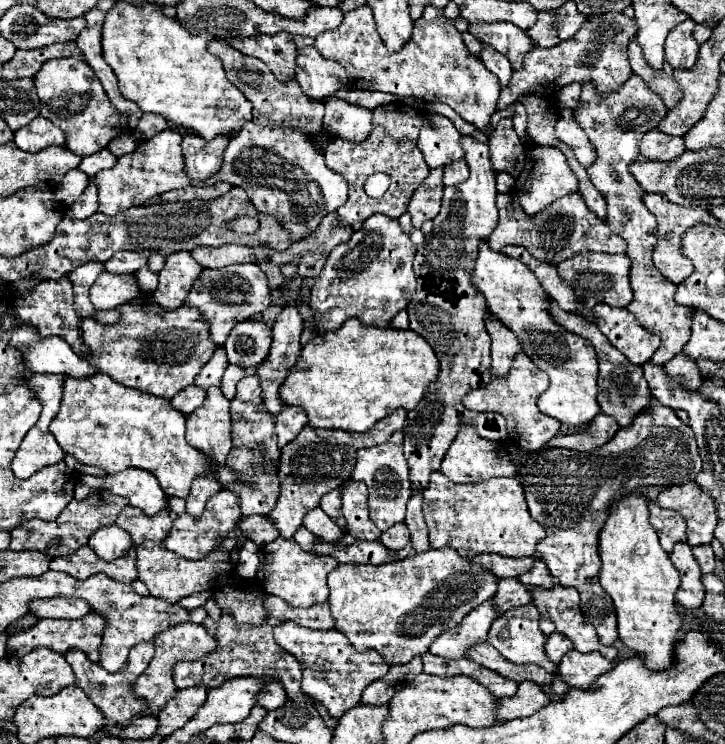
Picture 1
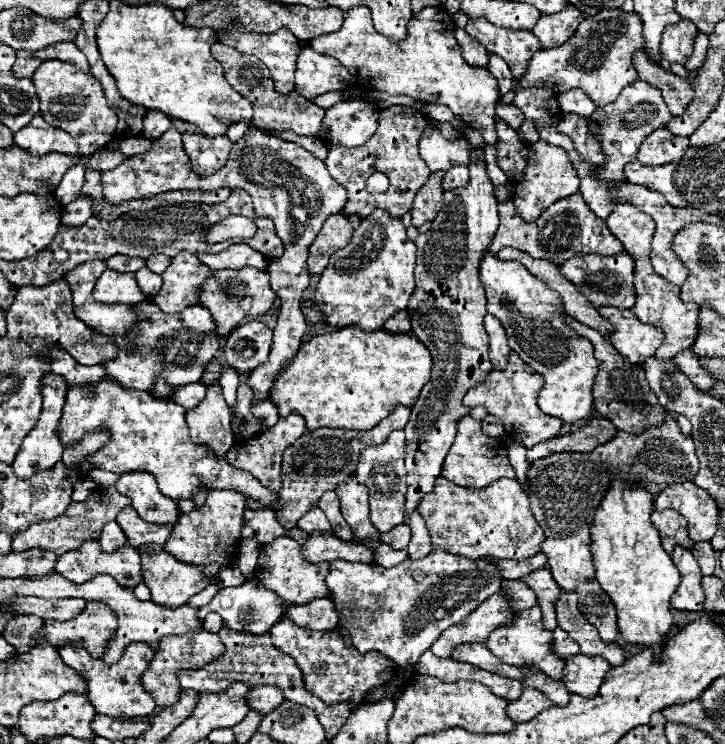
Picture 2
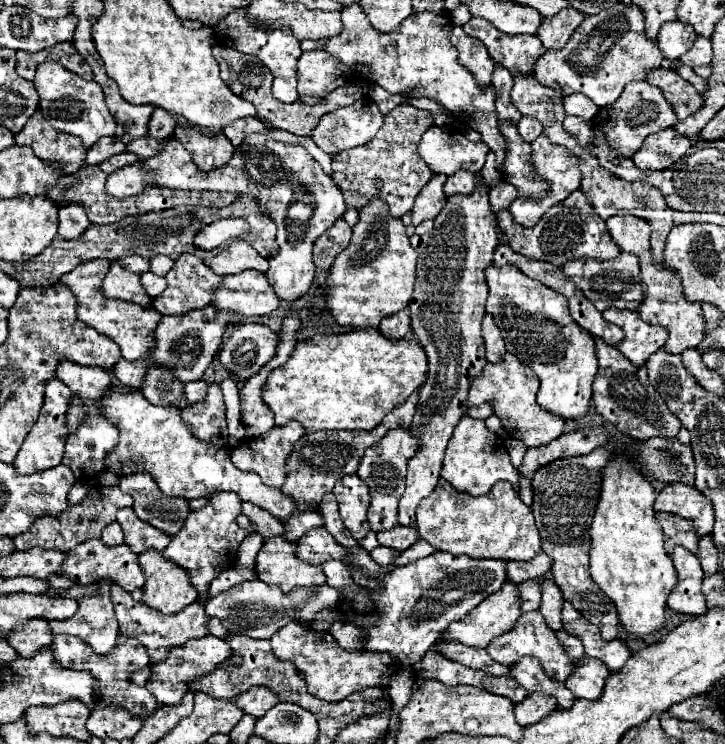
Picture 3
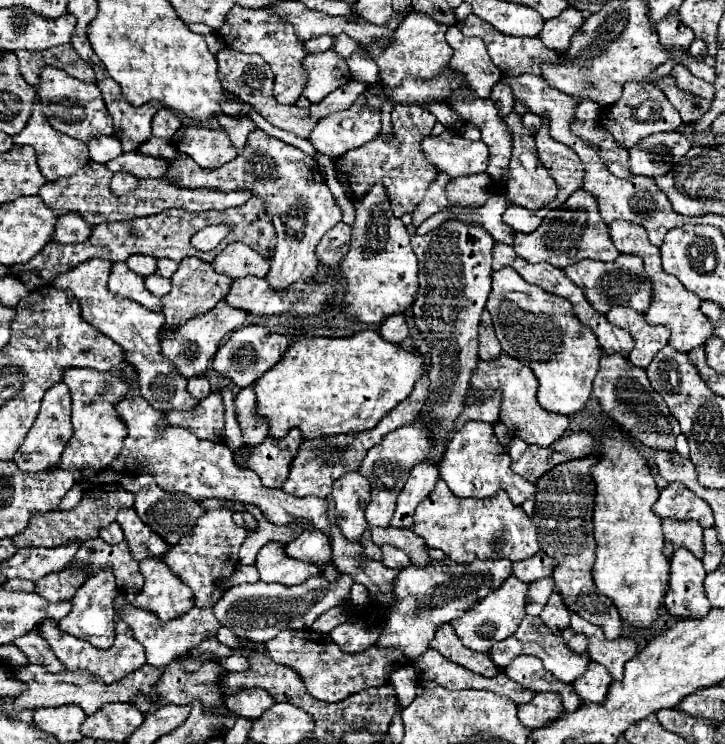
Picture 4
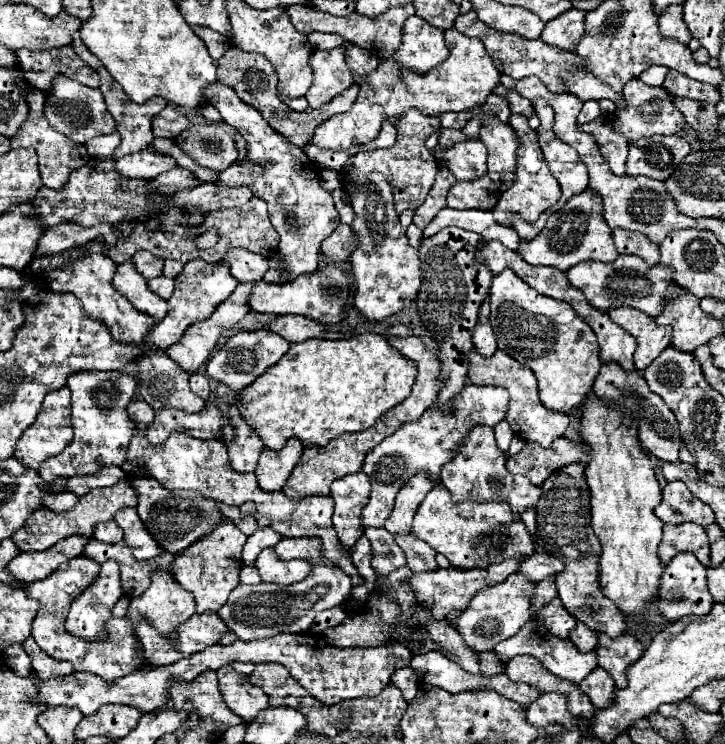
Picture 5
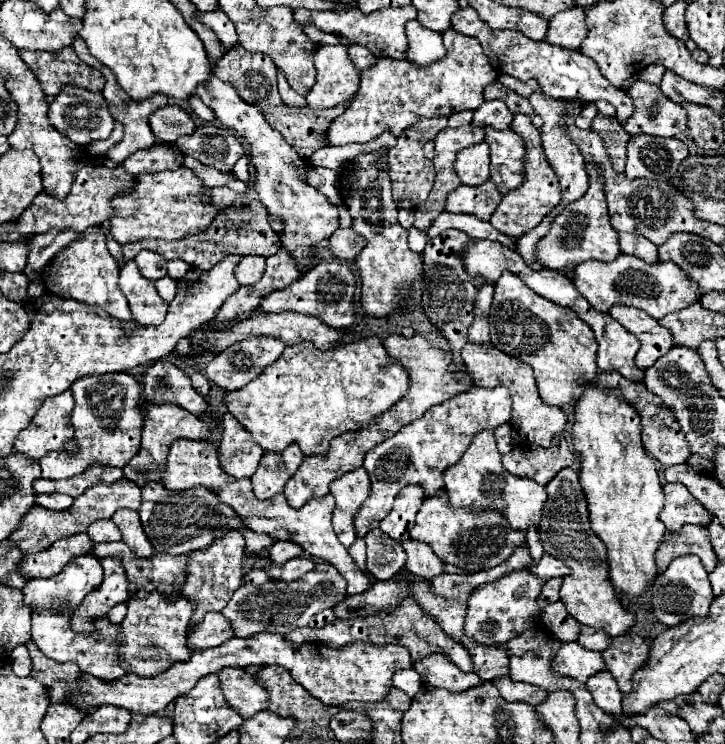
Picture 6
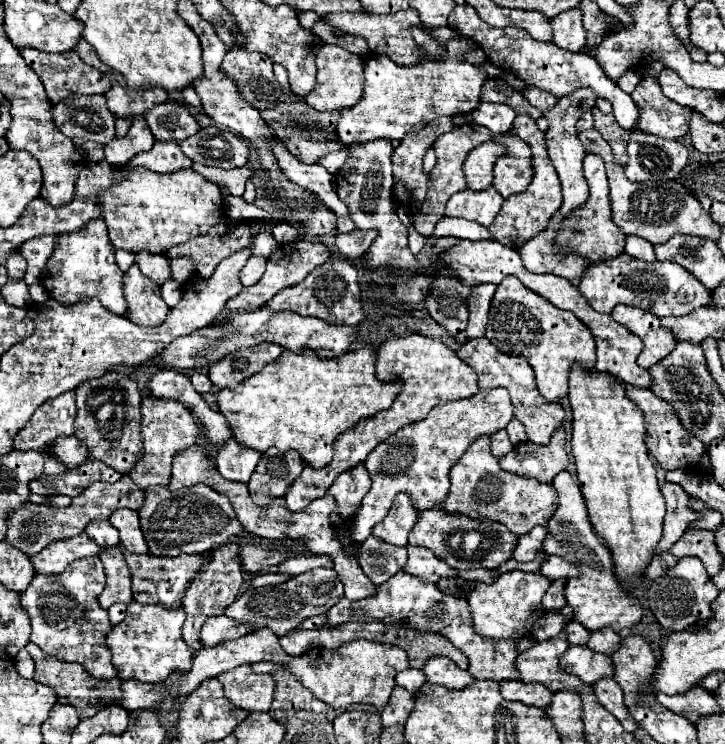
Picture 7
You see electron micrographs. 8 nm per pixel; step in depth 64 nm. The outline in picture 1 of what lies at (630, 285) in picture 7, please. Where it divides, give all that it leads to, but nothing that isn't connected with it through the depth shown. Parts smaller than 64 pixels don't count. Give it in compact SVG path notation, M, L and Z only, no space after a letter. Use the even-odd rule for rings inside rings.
M598 252L576 254L558 266L558 274L572 286L576 296L584 300L582 304L586 308L594 308L598 302L626 308L632 302L632 288L628 280L630 260L626 254L598 254Z

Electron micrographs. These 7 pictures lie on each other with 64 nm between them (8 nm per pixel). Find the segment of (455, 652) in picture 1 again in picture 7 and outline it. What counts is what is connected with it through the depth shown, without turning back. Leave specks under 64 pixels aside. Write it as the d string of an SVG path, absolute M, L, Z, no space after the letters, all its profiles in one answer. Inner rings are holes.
M506 572L494 584L478 584L478 588L468 596L474 628L484 638L494 640L518 640L520 636L528 636L532 632L538 616L544 614L542 596L550 588L552 580L542 576L540 572ZM520 580L520 582L518 582Z

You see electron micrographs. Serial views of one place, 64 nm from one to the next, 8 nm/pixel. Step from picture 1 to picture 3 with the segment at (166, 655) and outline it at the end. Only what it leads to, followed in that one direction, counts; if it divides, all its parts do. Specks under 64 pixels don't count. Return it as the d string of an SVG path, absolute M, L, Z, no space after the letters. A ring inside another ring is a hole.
M208 634L208 636L202 636L198 640L188 640L184 646L178 646L178 648L172 648L170 650L170 656L152 666L152 678L148 680L146 688L150 690L152 696L156 696L156 700L160 704L176 704L184 698L184 694L190 690L188 684L192 680L198 680L198 678L204 678L210 670L214 670L216 666L220 666L220 662L224 662L226 658L230 658L232 654L232 648L228 642Z

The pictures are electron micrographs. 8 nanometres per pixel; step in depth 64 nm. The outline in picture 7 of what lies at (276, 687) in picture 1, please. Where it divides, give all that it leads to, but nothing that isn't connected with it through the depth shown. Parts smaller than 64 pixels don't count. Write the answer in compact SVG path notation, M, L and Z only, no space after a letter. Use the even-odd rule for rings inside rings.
M248 664L232 672L222 672L218 680L224 686L226 698L246 712L268 712L276 682L270 674L256 674Z

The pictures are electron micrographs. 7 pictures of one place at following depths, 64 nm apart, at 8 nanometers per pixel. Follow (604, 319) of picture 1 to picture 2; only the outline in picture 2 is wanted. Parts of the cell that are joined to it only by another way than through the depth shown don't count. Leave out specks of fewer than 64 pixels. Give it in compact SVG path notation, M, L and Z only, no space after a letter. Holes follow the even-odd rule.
M598 308L598 312L616 326L610 342L632 364L642 364L646 358L654 356L656 348L664 340L664 332L660 332L660 328L642 324L640 320L636 320L632 310Z

